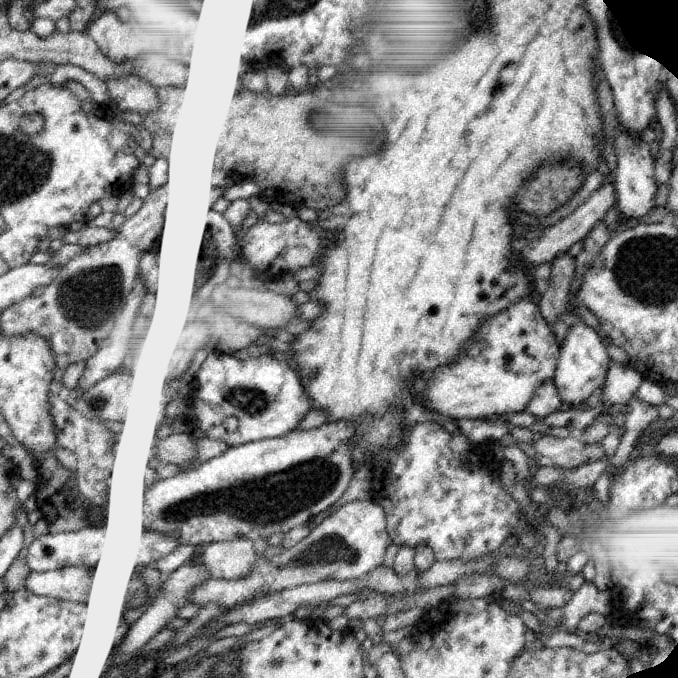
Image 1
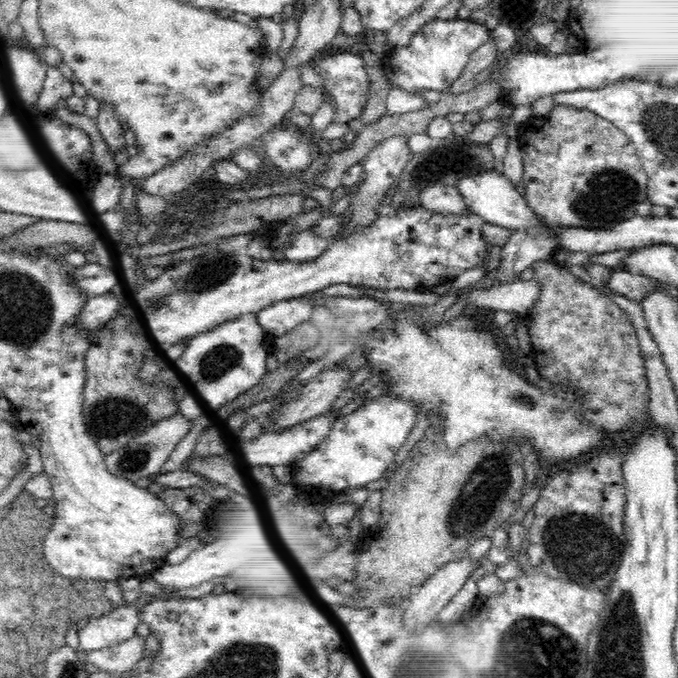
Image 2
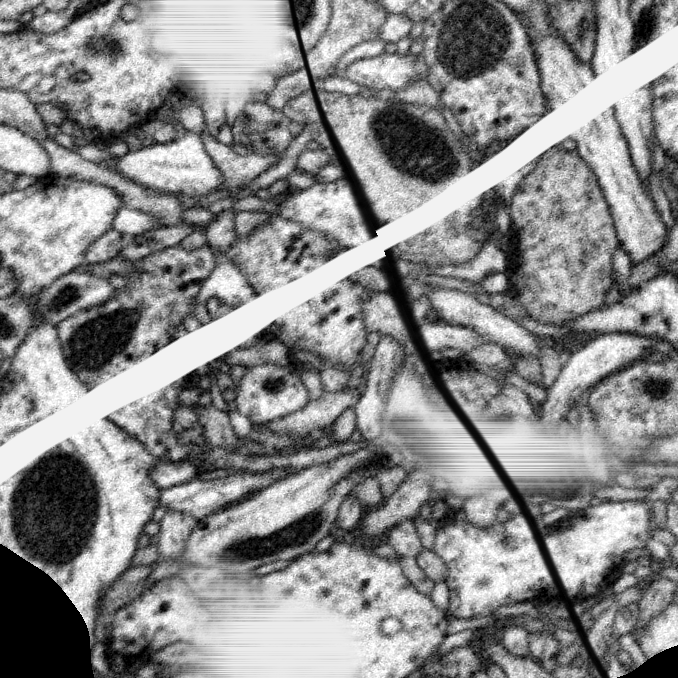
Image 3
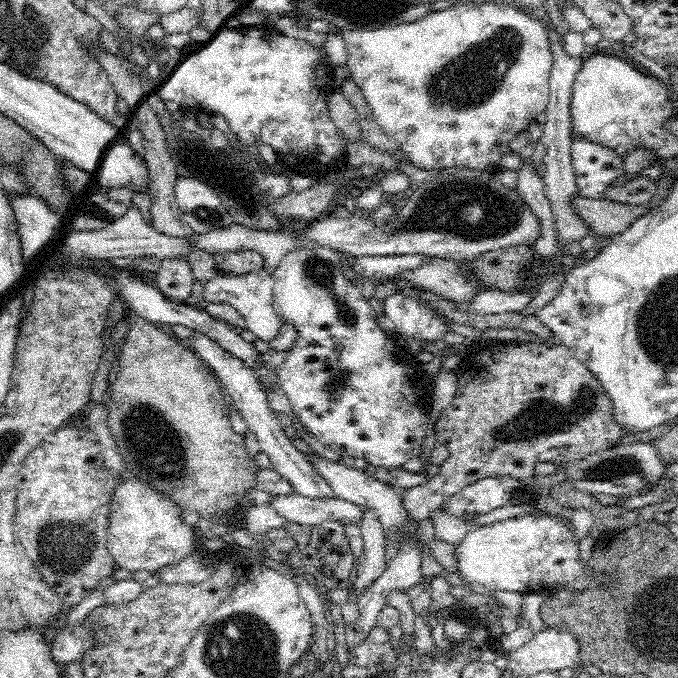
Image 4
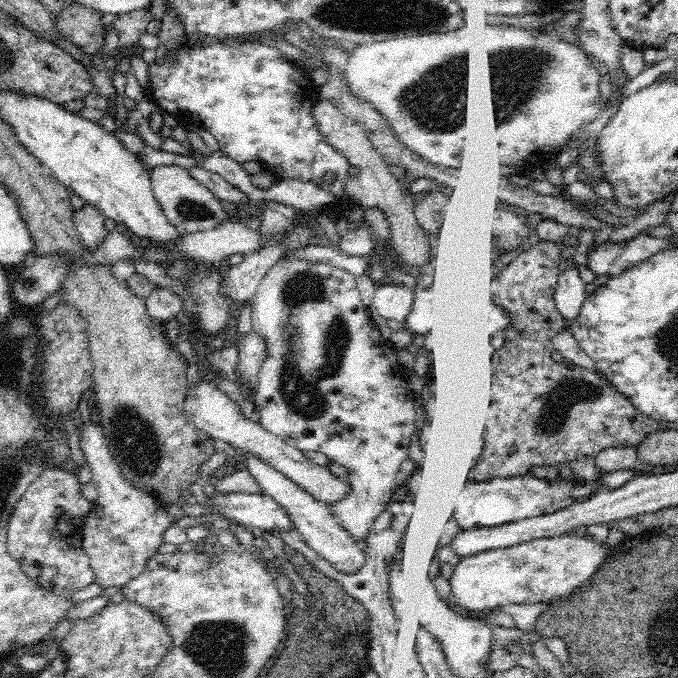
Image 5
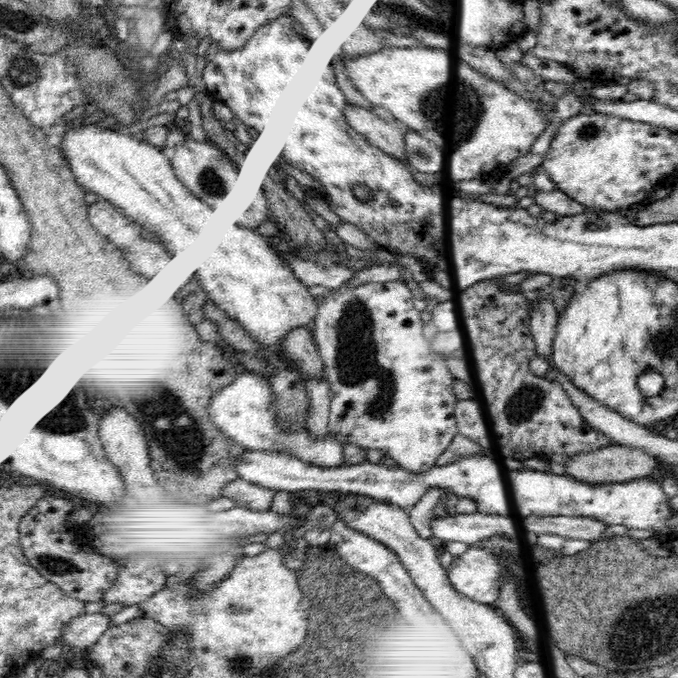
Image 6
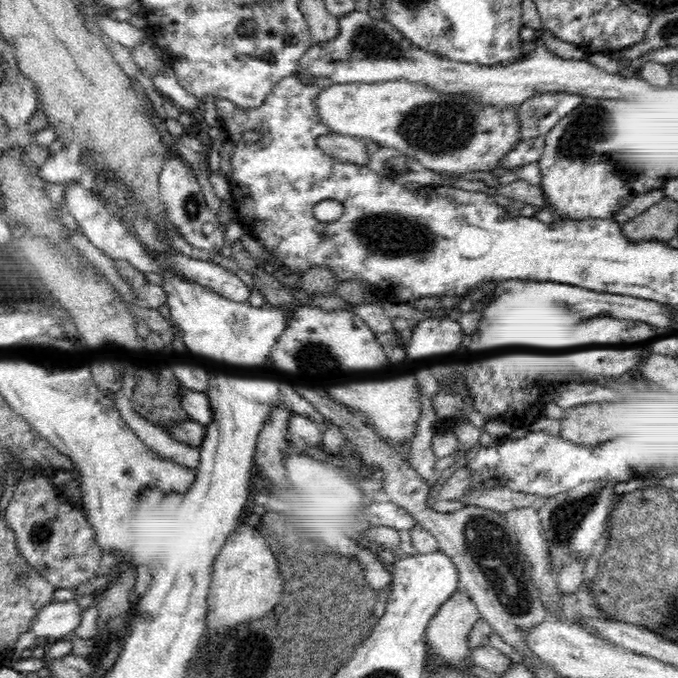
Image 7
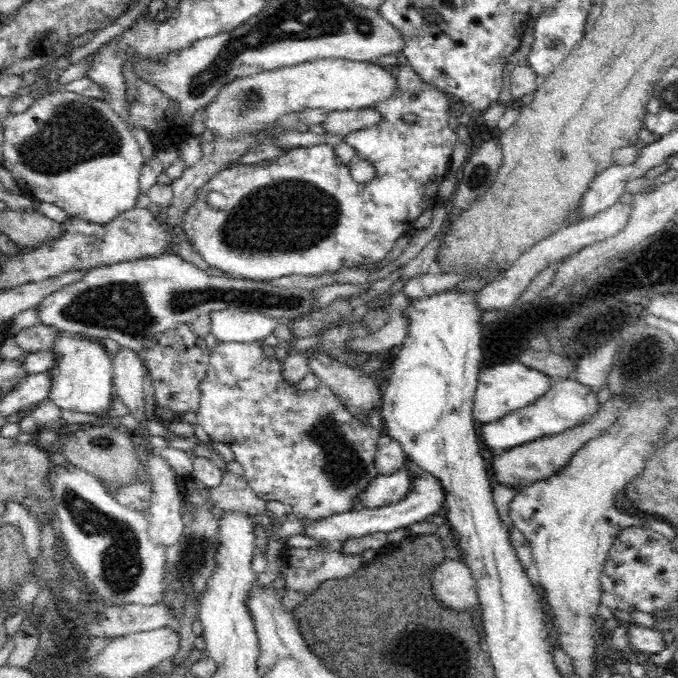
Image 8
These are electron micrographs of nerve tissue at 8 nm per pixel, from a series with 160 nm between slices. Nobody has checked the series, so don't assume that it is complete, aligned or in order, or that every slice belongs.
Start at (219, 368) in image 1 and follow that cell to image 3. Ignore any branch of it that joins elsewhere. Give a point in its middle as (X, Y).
(266, 393)

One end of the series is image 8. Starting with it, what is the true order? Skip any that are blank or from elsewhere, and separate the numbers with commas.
8, 7, 6, 5, 4, 3, 2, 1

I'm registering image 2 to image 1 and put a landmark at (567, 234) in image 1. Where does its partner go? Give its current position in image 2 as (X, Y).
(558, 280)

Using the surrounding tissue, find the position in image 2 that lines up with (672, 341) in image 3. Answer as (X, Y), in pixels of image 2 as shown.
(644, 223)

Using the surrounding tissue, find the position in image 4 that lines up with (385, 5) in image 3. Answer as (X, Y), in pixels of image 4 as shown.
(148, 608)

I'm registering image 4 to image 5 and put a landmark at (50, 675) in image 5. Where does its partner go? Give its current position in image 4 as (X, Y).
(57, 672)

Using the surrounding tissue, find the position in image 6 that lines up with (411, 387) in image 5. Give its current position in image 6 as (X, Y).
(462, 389)

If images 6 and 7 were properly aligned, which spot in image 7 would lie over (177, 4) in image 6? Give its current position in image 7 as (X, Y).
(180, 24)

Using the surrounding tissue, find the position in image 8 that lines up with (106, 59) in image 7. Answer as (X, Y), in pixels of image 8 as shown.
(560, 72)

